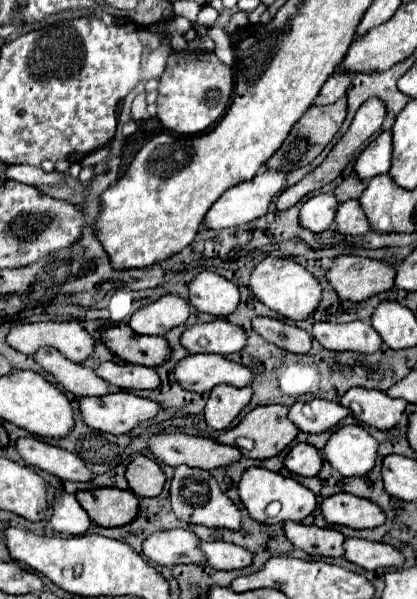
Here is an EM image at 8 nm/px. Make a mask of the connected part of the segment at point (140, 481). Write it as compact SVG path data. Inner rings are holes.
M138 454L126 470L126 480L130 490L138 496L158 496L164 490L166 474L162 472L160 464L144 454Z

